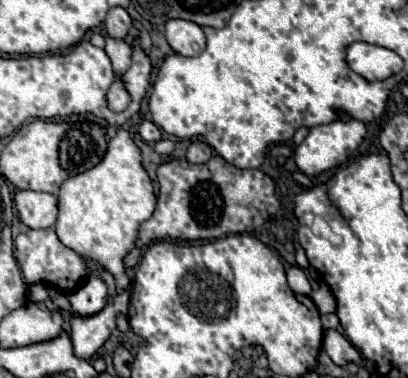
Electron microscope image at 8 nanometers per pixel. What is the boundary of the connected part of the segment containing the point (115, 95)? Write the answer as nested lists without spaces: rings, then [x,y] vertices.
[[[120,83],[114,85],[114,89],[108,91],[108,105],[112,111],[122,111],[126,109],[130,103],[130,95],[126,93],[126,89],[122,89]]]

